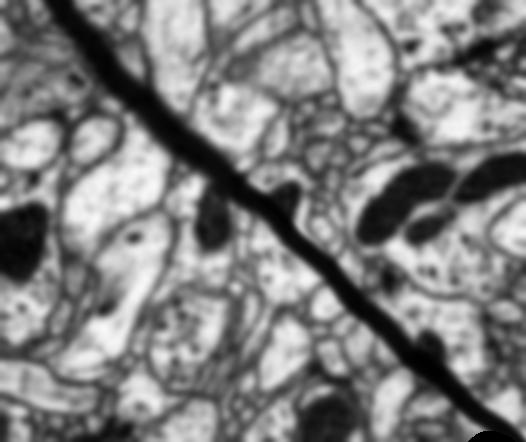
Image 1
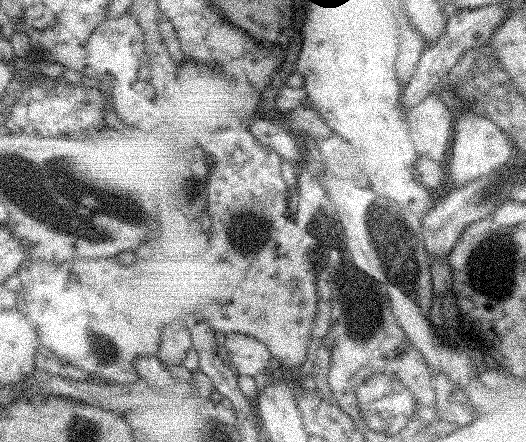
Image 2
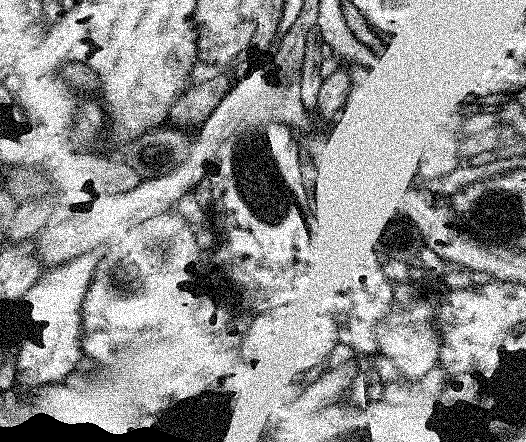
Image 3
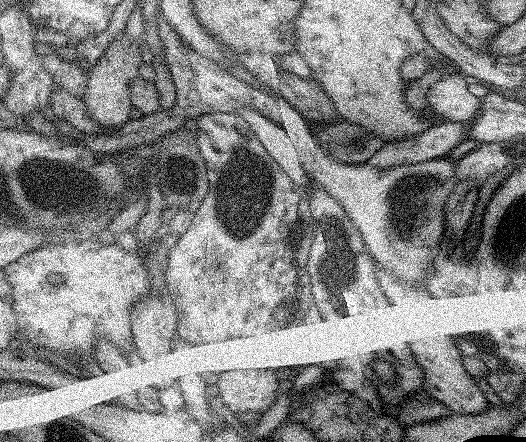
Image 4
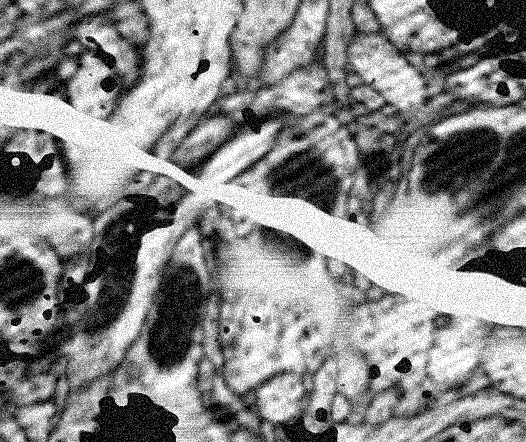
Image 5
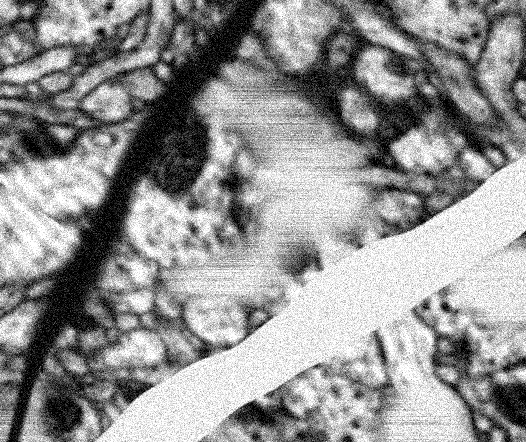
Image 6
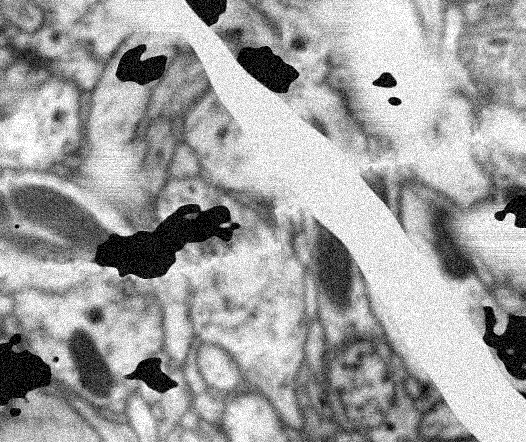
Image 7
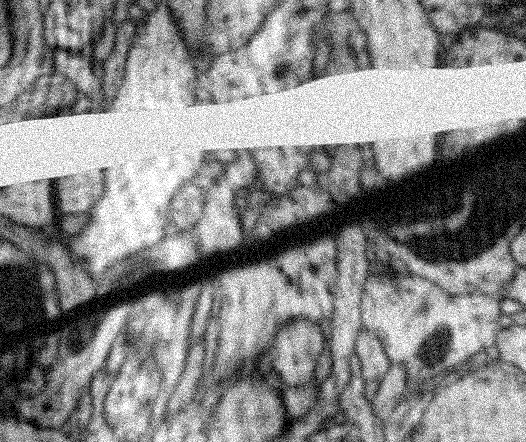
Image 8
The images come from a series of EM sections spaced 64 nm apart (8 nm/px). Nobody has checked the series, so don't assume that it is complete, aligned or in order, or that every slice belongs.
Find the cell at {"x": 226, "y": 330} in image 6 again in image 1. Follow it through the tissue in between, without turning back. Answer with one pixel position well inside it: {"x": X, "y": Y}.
{"x": 327, "y": 302}

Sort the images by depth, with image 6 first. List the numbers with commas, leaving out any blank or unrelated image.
6, 3, 4, 5, 2, 8, 7, 1

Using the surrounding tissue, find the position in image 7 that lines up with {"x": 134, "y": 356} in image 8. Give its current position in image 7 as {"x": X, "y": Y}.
{"x": 366, "y": 354}

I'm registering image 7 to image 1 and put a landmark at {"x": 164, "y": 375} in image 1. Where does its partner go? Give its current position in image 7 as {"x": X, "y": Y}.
{"x": 381, "y": 409}

